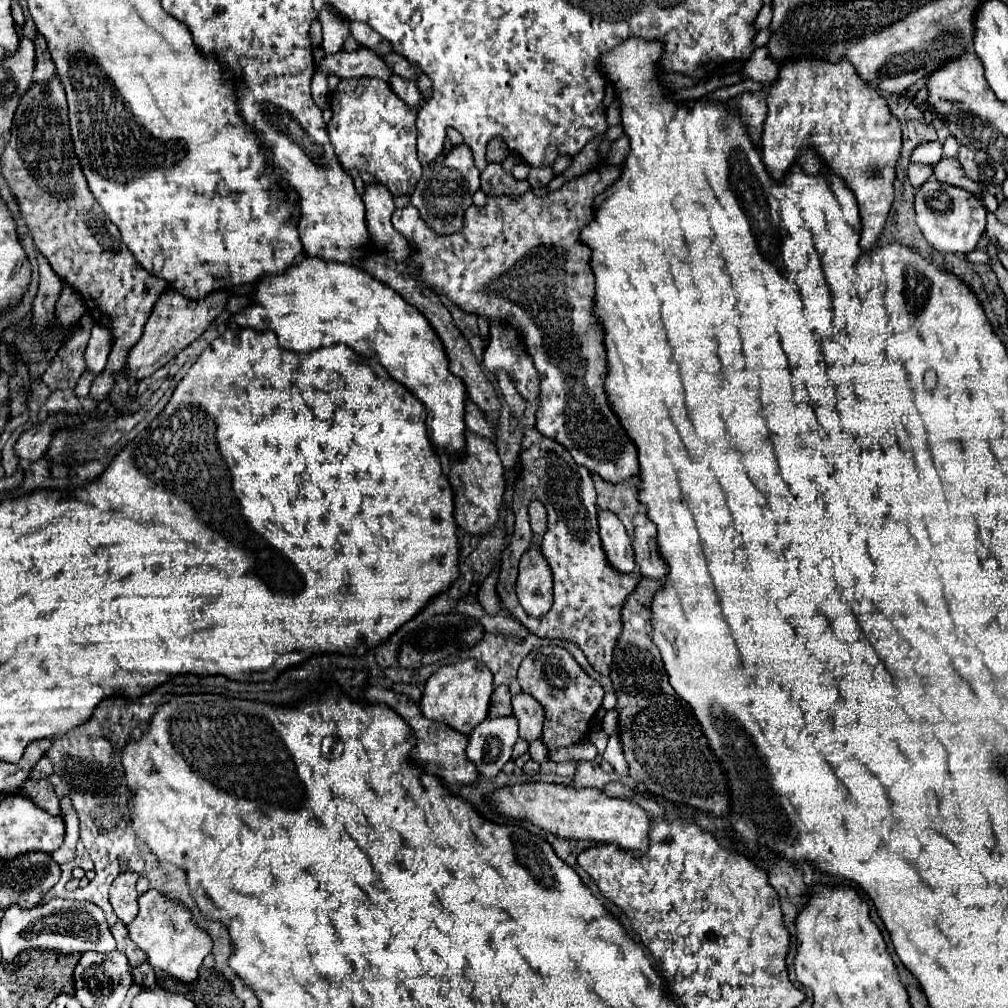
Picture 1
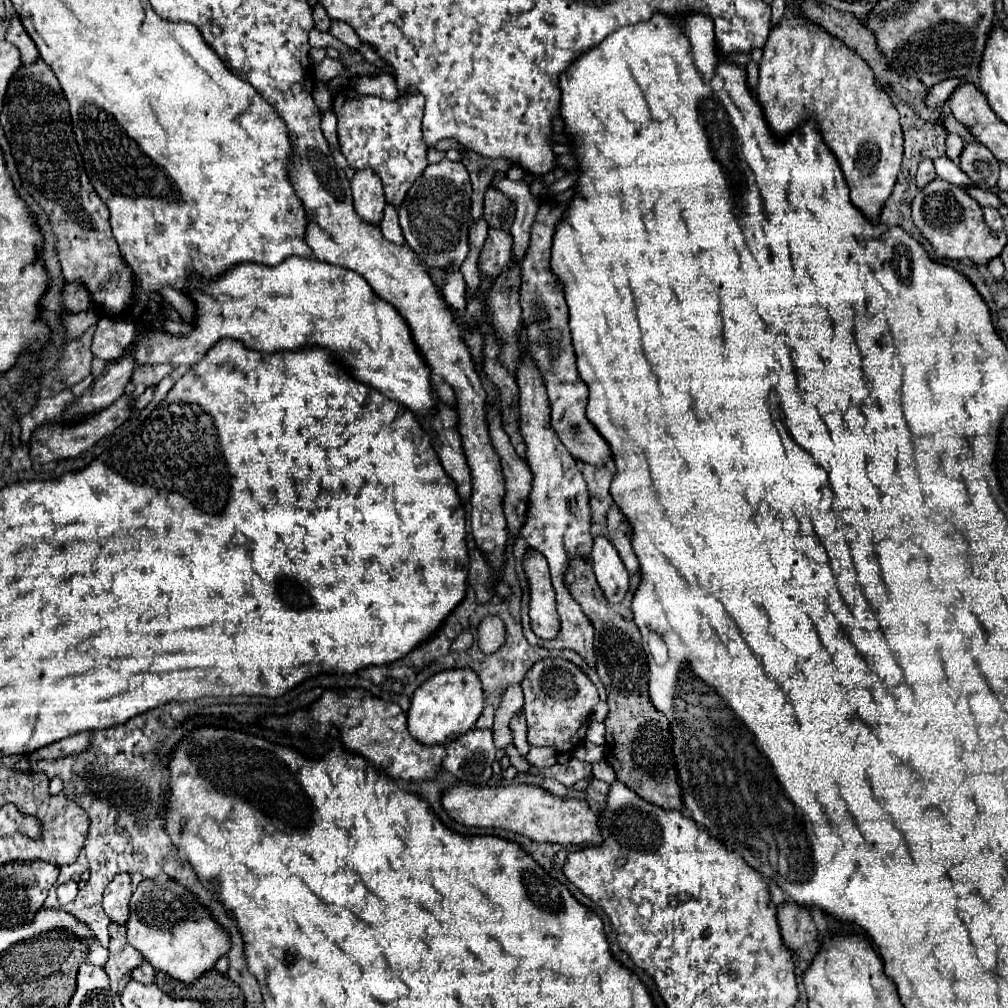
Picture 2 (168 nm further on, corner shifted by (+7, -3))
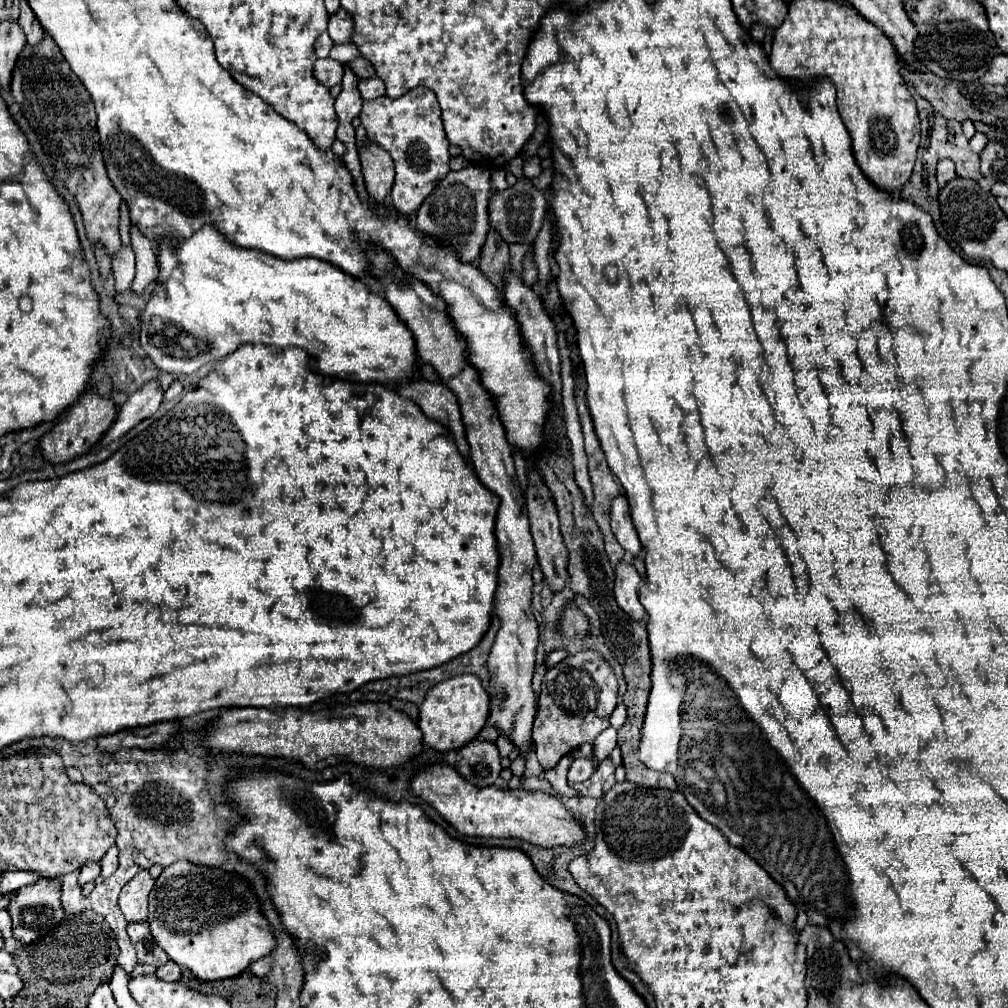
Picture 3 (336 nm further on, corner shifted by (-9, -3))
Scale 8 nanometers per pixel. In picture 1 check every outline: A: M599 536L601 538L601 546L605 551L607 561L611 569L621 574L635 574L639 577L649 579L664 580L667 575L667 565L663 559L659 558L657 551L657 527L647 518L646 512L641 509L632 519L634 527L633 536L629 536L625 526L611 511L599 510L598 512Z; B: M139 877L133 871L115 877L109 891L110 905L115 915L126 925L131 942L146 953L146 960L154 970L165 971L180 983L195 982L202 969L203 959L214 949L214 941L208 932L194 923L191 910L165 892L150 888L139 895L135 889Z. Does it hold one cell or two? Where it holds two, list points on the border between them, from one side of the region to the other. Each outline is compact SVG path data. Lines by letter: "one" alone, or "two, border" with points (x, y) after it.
A: two, border (632, 536), (632, 551), (637, 572)
B: two, border (139, 895), (137, 898), (137, 912), (126, 926)

